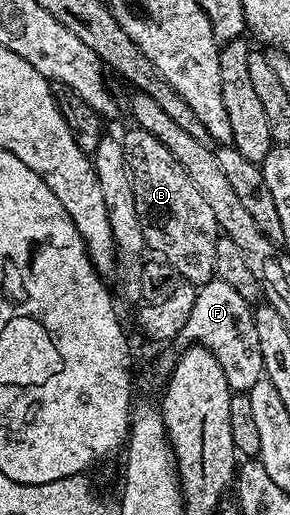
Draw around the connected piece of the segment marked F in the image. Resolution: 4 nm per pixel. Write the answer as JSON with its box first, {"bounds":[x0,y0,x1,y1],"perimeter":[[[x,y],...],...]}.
{"bounds":[179,277,265,393],"perimeter":[[[214,277],[198,290],[195,309],[191,309],[191,317],[187,317],[187,325],[183,325],[179,336],[182,344],[206,347],[217,358],[219,369],[223,369],[223,377],[227,377],[227,385],[233,393],[249,392],[265,373],[253,312],[251,304],[239,297],[227,281]]]}

